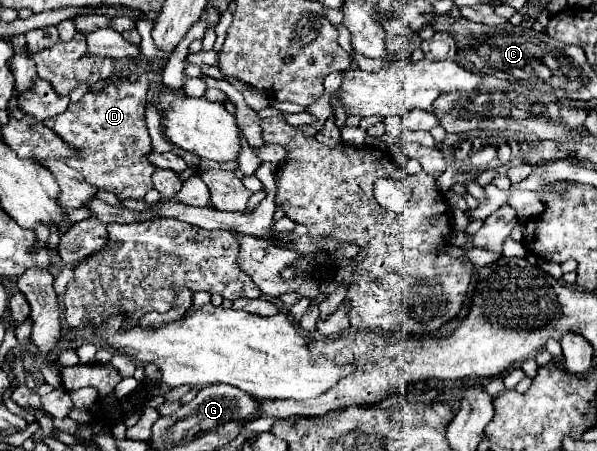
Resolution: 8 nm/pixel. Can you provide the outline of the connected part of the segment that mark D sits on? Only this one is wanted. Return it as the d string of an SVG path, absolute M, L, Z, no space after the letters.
M147 72L134 83L120 77L98 93L88 91L82 103L70 103L64 113L44 123L72 145L72 151L78 151L80 157L70 157L70 167L78 169L90 185L110 191L118 199L142 199L154 187L152 173L158 167L148 161L152 145L144 115L150 83Z

